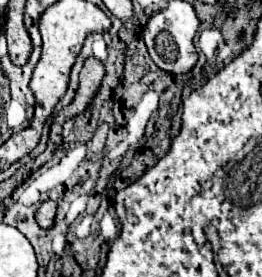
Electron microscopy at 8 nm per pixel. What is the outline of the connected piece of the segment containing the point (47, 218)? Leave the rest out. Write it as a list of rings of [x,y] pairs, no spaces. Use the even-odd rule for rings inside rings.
[[[48,199],[48,201],[44,201],[44,203],[38,207],[38,211],[36,211],[36,221],[38,221],[40,227],[48,229],[48,227],[52,227],[52,223],[54,223],[54,215],[56,215],[56,203]]]

